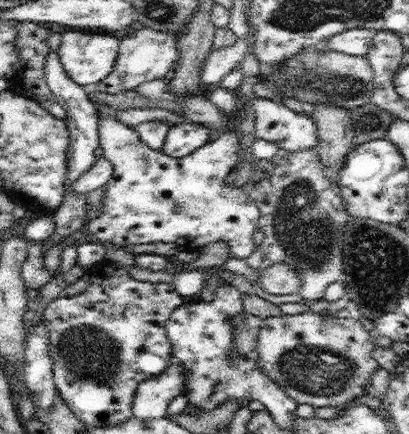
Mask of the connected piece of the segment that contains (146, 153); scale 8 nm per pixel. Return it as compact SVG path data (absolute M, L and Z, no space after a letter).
M93 102L98 114L98 137L103 149L103 157L108 158L113 165L113 174L106 182L100 215L88 219L85 231L96 242L110 242L117 247L133 246L133 244L149 244L152 242L175 243L187 252L201 251L211 242L223 240L230 246L232 257L245 261L255 251L253 234L258 230L260 210L251 197L242 189L227 185L225 177L239 166L238 152L239 135L227 130L220 137L209 141L201 148L187 156L175 158L165 154L163 150L156 151L145 144L139 133L126 124L121 124L116 118L116 110Z

